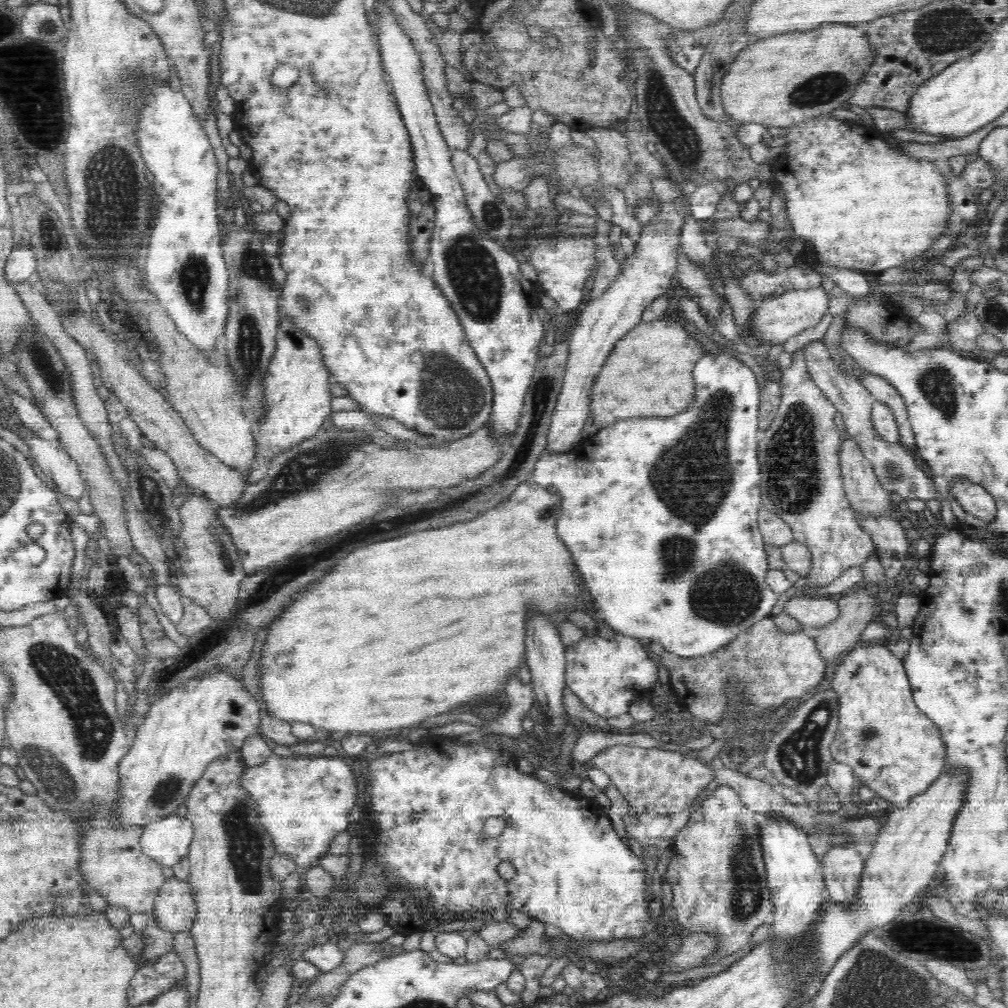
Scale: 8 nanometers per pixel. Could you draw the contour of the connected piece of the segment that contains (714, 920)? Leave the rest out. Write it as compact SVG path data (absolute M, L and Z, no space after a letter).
M720 785L718 790L714 790L712 794L708 794L708 798L704 800L702 808L698 808L696 812L691 814L689 822L686 827L671 840L672 851L674 856L671 858L670 863L667 866L666 876L670 882L670 888L674 894L673 907L677 920L680 926L685 926L688 930L694 932L706 932L706 933L716 933L720 938L720 947L717 948L717 952L714 955L710 955L708 959L705 960L704 964L716 964L718 960L726 958L740 949L746 949L748 944L750 944L750 938L752 938L752 932L762 926L762 924L770 924L774 920L774 903L772 903L770 890L767 884L767 874L765 869L765 864L763 861L763 852L761 849L761 835L762 835L762 824L766 824L767 818L760 816L755 811L750 810L742 801L740 796L730 787L729 785Z

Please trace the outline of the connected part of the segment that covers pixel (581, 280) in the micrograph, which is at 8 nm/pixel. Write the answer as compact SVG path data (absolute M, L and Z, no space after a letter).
M541 240L527 251L531 259L543 293L556 301L556 307L564 312L578 310L584 302L582 290L588 282L588 277L594 274L596 264L596 245L591 241L554 242Z

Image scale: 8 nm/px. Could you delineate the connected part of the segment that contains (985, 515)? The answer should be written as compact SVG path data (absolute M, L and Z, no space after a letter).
M960 478L952 484L951 491L958 504L965 506L970 514L982 517L986 523L994 522L997 506L994 497L984 487Z

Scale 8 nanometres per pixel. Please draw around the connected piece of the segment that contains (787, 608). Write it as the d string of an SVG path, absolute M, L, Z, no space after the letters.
M793 595L782 608L782 612L795 616L807 629L811 630L831 623L839 613L838 602L826 596Z

